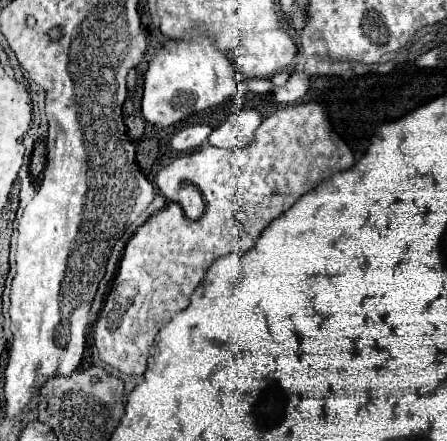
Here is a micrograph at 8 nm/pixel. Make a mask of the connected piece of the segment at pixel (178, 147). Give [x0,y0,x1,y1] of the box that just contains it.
[170,125,212,153]

